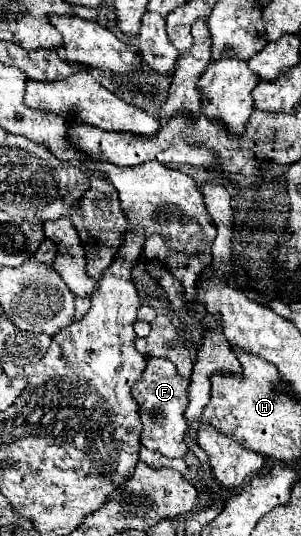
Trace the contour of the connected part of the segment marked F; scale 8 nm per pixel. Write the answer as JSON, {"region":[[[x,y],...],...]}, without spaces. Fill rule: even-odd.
{"region":[[[150,357],[140,383],[134,385],[132,395],[138,401],[138,411],[140,411],[140,421],[142,421],[140,443],[146,449],[156,451],[168,459],[184,457],[188,453],[188,447],[184,443],[184,433],[188,429],[184,421],[184,409],[188,403],[186,399],[188,381],[176,373],[174,363],[170,363],[170,359]]]}

